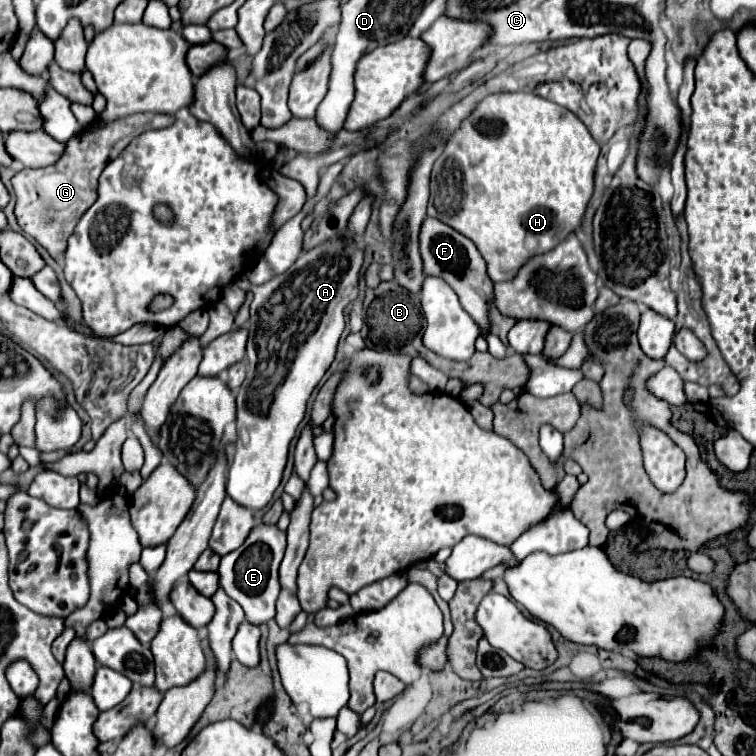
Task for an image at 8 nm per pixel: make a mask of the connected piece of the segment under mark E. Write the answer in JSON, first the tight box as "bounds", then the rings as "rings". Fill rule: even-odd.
{"bounds":[220,522,286,624],"rings":[[[260,522],[254,526],[254,532],[244,540],[240,548],[222,556],[220,560],[220,586],[226,590],[230,598],[234,598],[246,612],[248,622],[264,624],[274,618],[274,604],[280,592],[278,582],[278,566],[282,562],[282,554],[286,550],[286,534],[276,524]]]}

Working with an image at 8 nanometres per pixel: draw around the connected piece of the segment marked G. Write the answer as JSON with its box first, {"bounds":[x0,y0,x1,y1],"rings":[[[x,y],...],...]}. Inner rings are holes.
{"bounds":[12,114,172,258],"rings":[[[134,114],[122,120],[108,124],[102,130],[86,130],[66,142],[66,150],[62,158],[46,168],[24,168],[12,178],[12,186],[16,190],[16,218],[20,228],[30,234],[36,242],[40,242],[52,258],[66,250],[66,240],[74,232],[80,216],[96,202],[96,186],[98,176],[106,168],[108,162],[120,156],[120,152],[140,134],[148,130],[166,128],[172,122],[170,116],[162,114]]]}

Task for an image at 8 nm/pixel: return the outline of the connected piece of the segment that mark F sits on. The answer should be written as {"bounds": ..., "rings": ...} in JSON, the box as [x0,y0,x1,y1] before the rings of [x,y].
{"bounds":[420,218,496,352],"rings":[[[426,218],[422,222],[422,232],[420,232],[420,252],[422,252],[422,262],[424,262],[424,272],[426,276],[438,276],[450,284],[450,288],[458,294],[462,308],[476,320],[480,326],[480,336],[476,339],[475,348],[480,352],[488,350],[486,336],[490,334],[490,304],[496,302],[494,294],[494,282],[490,280],[486,272],[486,260],[482,260],[482,254],[478,252],[476,244],[450,228],[448,224],[442,224],[438,218]]]}

